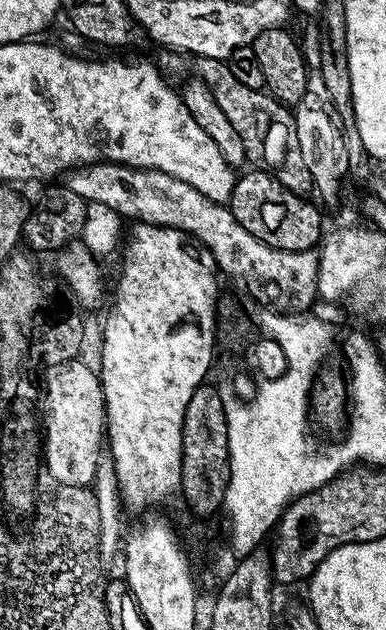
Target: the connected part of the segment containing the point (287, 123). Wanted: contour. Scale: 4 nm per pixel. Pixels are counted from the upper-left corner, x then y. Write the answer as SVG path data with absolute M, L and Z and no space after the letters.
M195 57L194 76L202 84L213 91L213 99L217 99L217 107L225 111L229 123L233 123L237 135L241 135L241 143L245 143L247 161L258 172L268 173L277 179L283 187L289 187L289 191L300 195L312 192L313 178L304 164L304 156L301 155L300 141L297 139L297 128L294 122L293 112L282 101L276 101L270 93L263 89L245 87L234 77L230 64L226 60L218 61L212 57Z

